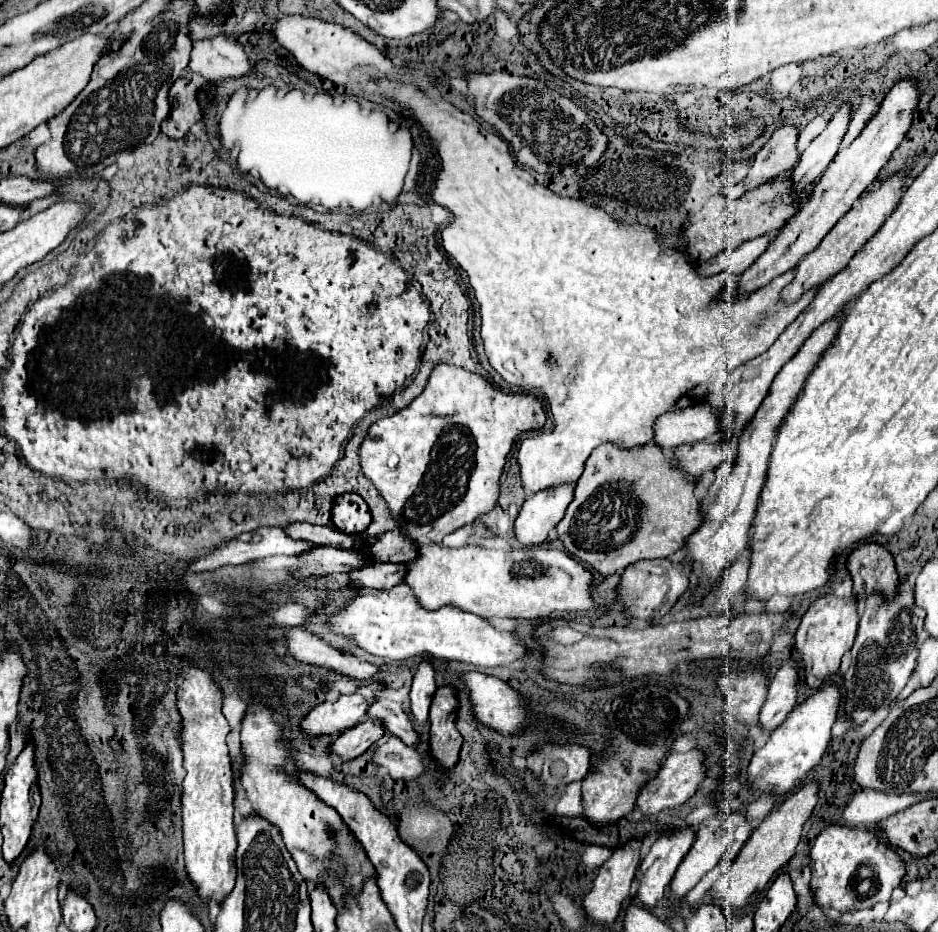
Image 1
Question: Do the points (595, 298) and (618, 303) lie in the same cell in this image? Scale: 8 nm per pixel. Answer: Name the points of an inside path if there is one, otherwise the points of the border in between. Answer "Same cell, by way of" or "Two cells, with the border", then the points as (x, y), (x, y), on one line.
Same cell, by way of (607, 303)

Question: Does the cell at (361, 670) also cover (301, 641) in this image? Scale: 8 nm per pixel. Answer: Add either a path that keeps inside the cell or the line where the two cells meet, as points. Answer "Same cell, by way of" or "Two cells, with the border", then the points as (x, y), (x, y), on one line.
Same cell, by way of (331, 656)

